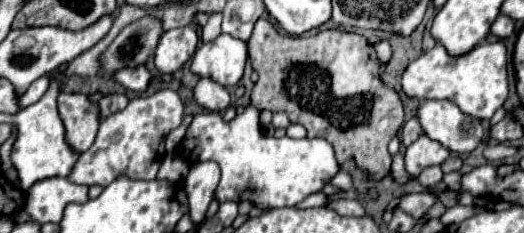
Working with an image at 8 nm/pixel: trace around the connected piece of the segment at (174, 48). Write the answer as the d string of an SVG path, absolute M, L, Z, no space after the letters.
M192 26L168 30L158 44L154 66L164 74L174 74L194 56L196 46L198 46L198 34Z

